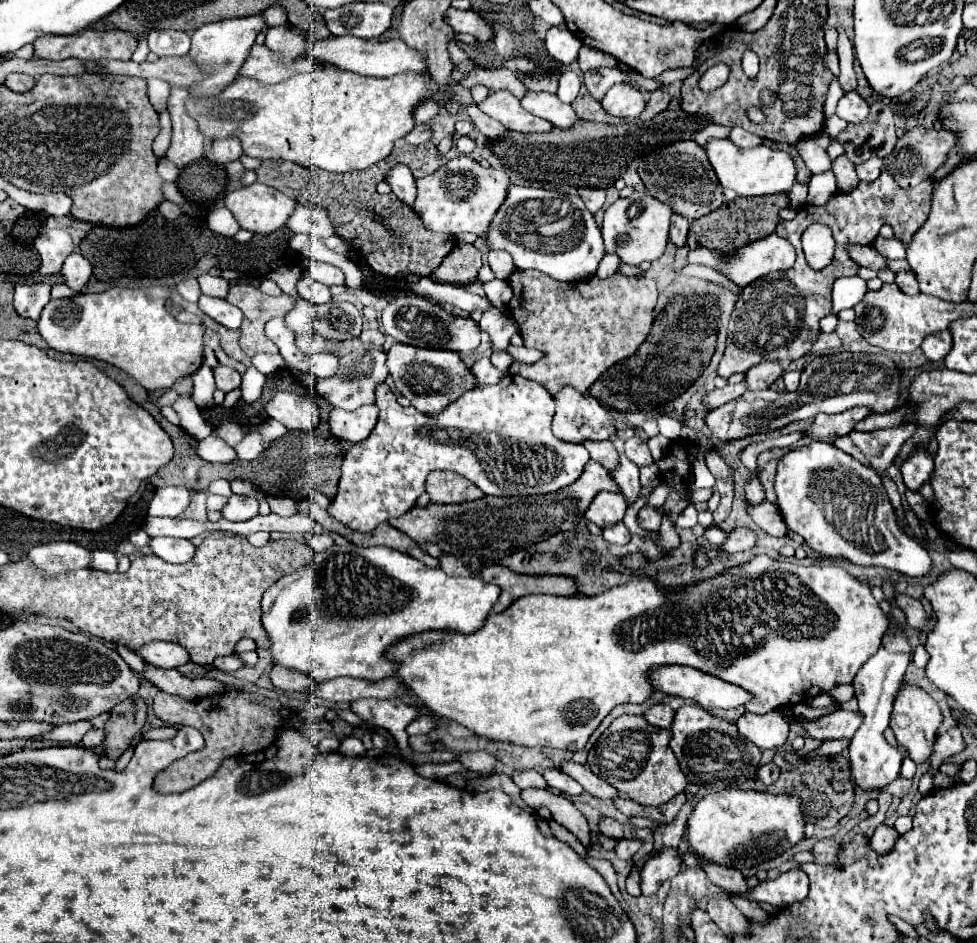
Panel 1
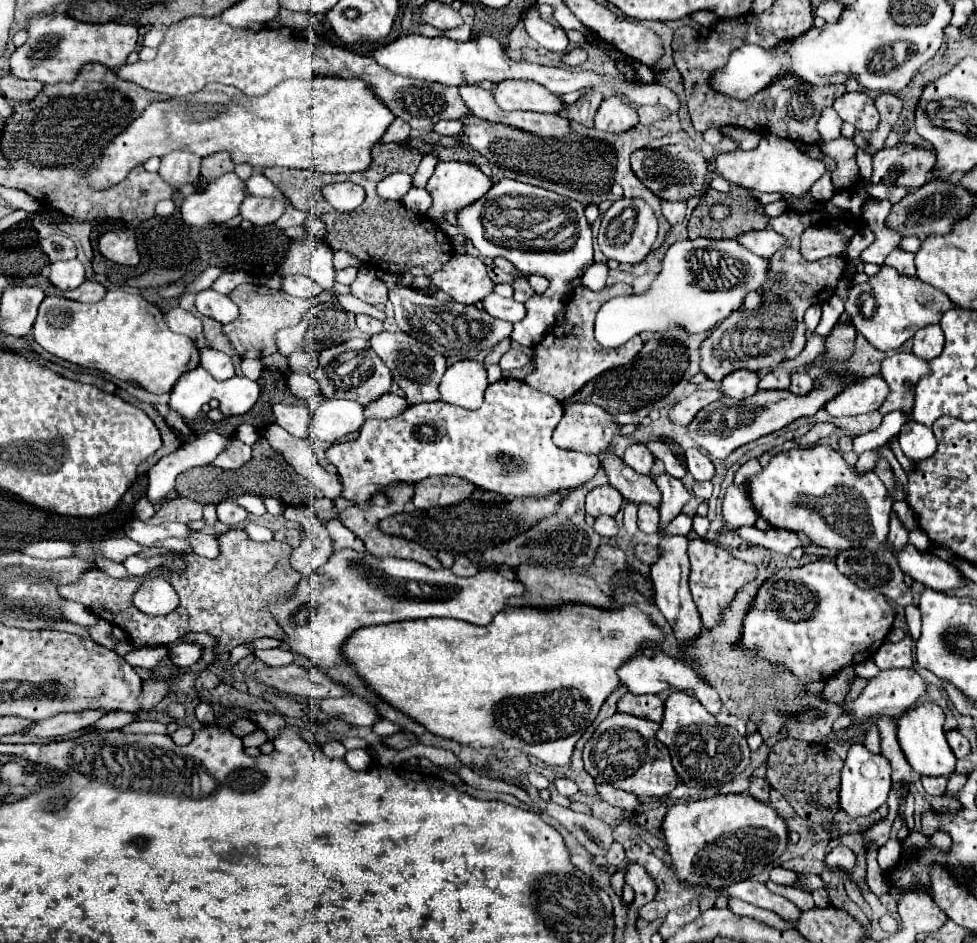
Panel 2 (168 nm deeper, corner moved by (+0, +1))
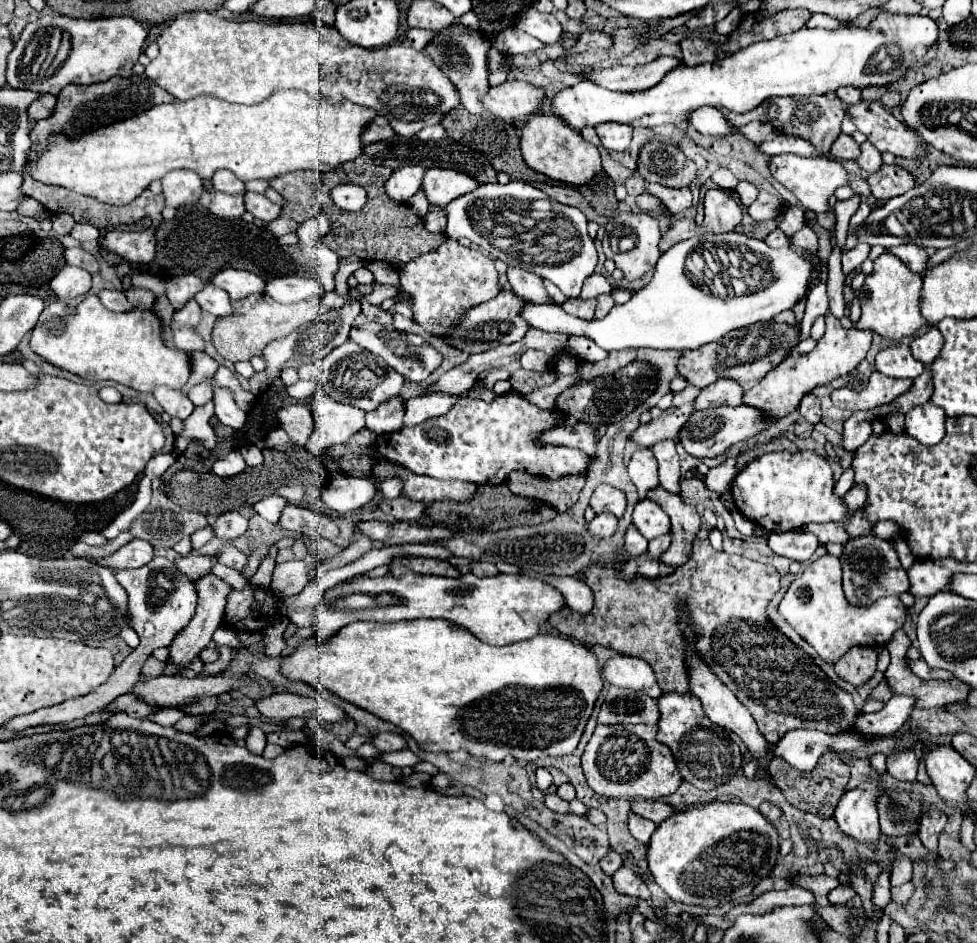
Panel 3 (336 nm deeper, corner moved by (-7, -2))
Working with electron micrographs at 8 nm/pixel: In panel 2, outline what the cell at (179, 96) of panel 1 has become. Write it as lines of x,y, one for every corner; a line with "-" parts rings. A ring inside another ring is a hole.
184,150
170,152
166,158
162,158
158,174
174,190
178,190
184,184
194,184
196,178
200,176
200,158

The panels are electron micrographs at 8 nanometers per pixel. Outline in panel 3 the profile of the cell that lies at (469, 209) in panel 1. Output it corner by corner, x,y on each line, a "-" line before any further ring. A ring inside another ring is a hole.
427,169
423,179
423,191
429,203
435,203
439,207
445,207
455,197
467,195
477,187
479,187
479,181
455,169

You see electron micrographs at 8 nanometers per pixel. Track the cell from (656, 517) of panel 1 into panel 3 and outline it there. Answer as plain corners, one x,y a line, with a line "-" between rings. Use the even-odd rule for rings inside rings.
643,499
635,505
633,523
647,539
655,539
655,537
671,531
671,523
669,523
667,513
657,503
647,501
647,499

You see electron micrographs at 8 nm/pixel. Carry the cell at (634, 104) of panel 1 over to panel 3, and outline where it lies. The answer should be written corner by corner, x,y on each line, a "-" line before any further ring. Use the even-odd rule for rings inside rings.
599,123
595,131
601,139
601,145
609,151
625,151
633,135
631,125
619,125
619,123

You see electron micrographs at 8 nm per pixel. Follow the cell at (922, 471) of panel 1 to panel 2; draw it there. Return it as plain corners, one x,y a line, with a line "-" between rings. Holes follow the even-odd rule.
906,422
898,434
898,440
904,454
912,462
926,460
936,452
936,438
932,434
932,428
920,422

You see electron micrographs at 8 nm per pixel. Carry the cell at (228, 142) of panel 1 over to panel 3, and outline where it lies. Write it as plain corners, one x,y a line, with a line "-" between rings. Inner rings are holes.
227,169
215,171
211,183
213,183
213,189
223,191
223,193
243,193
243,191
245,191
243,181
237,179
235,173
231,173
231,171
227,171

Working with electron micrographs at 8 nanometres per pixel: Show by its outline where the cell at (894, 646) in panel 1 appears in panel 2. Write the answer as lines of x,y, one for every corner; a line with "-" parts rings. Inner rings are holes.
852,744
848,758
842,768
842,786
840,786
840,810
850,818
868,816
878,810
886,800
892,788
890,780
890,762
882,754
872,754
864,744

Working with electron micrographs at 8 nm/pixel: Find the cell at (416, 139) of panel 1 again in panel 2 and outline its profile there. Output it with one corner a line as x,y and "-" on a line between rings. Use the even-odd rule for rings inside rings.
396,118
392,122
392,126
388,126
388,130
384,132
384,138
380,138
380,144
386,142
404,142
410,136
410,126
406,126
400,118

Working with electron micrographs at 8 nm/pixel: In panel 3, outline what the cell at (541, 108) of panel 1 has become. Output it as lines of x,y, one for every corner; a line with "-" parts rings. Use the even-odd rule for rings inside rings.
509,79
503,85
491,87
483,97
483,105
497,117
511,121
517,117
529,117
541,111
545,103
545,91
527,83

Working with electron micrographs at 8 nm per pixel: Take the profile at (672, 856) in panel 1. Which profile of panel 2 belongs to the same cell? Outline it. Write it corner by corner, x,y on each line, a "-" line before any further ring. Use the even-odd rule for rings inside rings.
628,864
624,880
636,892
636,898
634,898
632,906
630,906
630,912
636,914
638,908
642,908
644,904
654,900
654,896
656,896
656,884
654,884
654,880
646,874
646,870
640,864

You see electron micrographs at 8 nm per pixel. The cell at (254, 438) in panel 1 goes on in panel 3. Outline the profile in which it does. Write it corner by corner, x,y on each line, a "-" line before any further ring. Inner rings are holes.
229,451
225,457
217,459
215,465
213,465
213,473
219,475
219,477
231,477
231,475
237,475
241,473
243,469
247,467
243,455
239,451

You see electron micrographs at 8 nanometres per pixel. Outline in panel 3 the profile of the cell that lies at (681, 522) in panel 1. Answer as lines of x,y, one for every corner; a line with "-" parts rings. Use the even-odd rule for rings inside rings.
671,533
661,535
661,537
657,537
657,539
651,539
651,541
649,541
649,555
657,559
669,545
671,545

